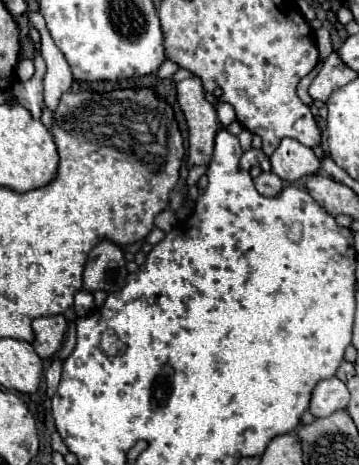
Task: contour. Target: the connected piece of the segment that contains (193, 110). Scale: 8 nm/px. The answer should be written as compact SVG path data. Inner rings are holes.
M198 77L180 81L176 85L176 93L176 101L188 125L188 165L208 165L214 147L214 133L220 125L216 109L204 99Z

